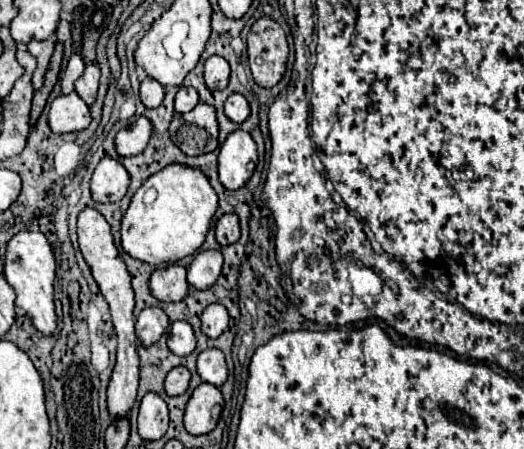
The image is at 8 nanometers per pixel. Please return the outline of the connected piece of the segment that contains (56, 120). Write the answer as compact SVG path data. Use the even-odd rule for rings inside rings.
M75 91L69 95L61 95L51 103L49 127L53 129L53 133L77 133L89 127L89 123L89 107Z

